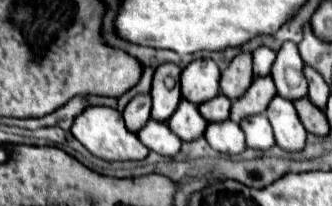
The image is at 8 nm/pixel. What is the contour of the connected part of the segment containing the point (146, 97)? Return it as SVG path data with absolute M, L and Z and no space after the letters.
M138 94L134 96L128 106L124 108L124 122L130 132L138 132L148 120L150 120L150 108L152 108L152 98L150 94Z

